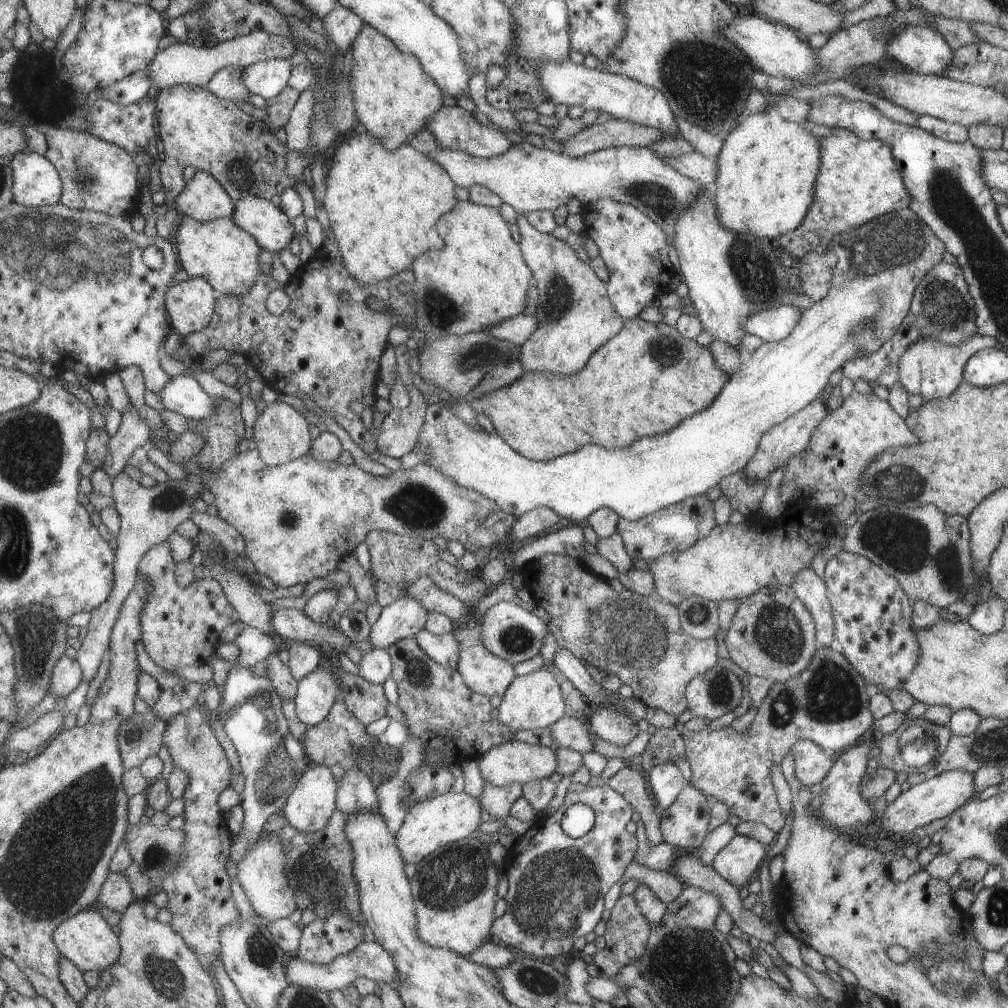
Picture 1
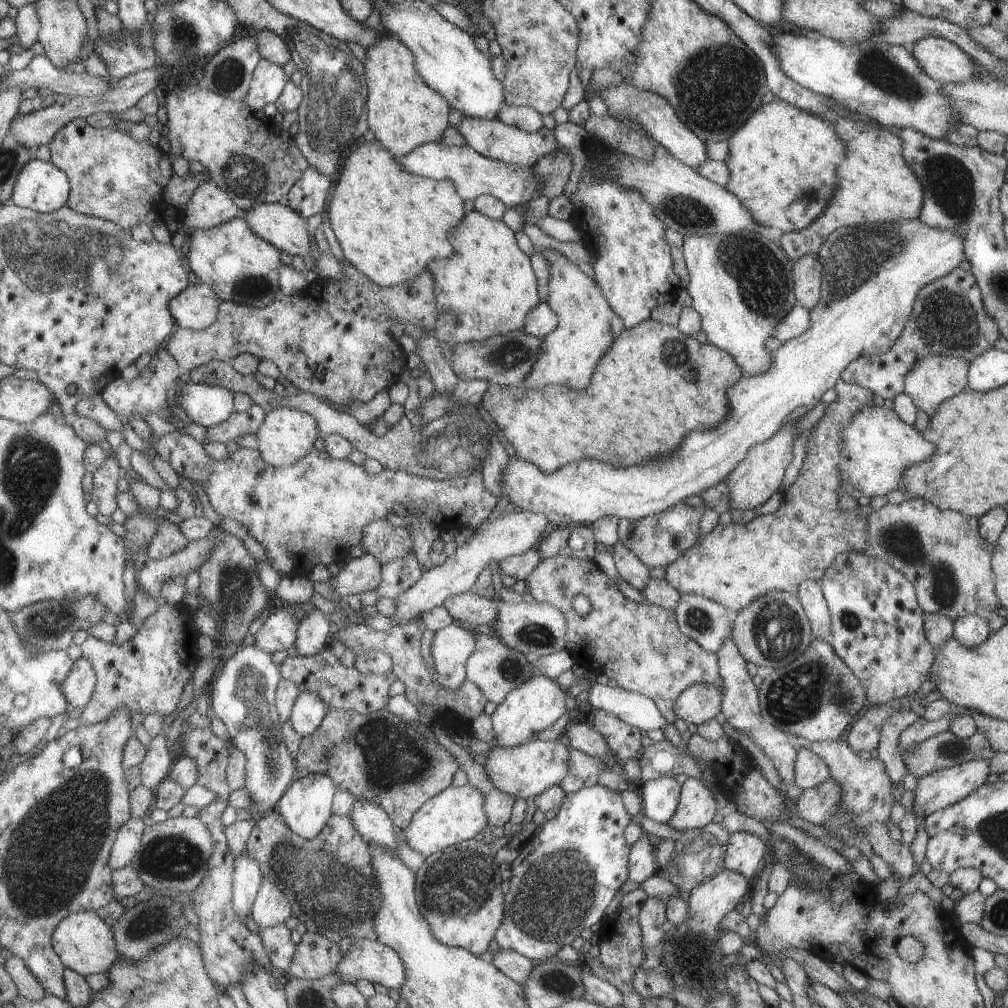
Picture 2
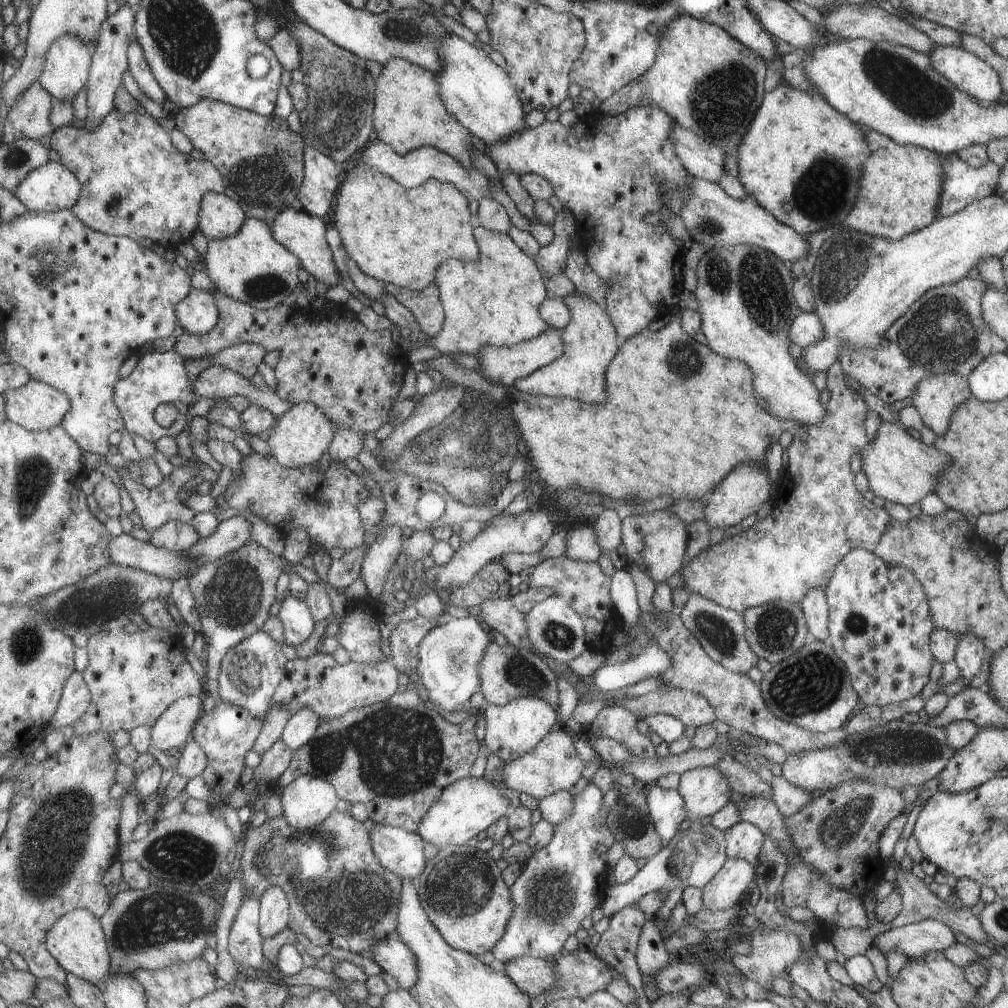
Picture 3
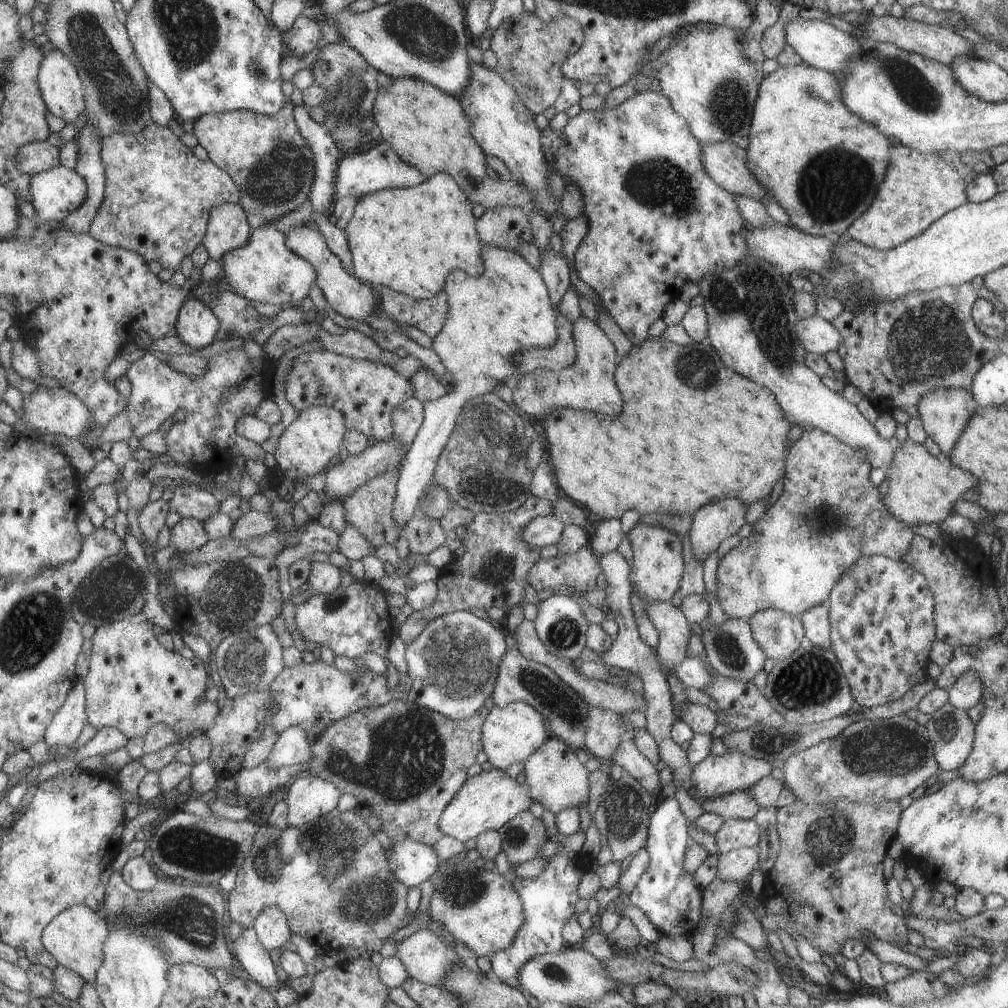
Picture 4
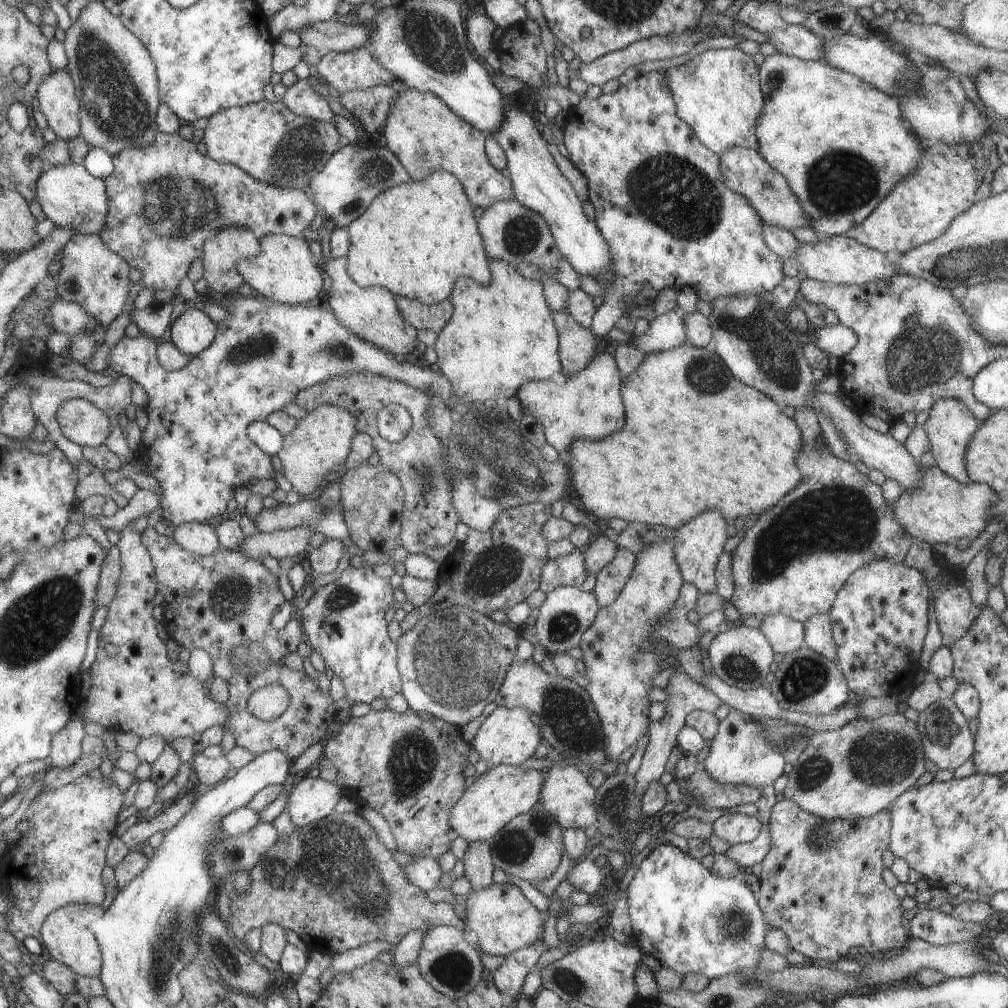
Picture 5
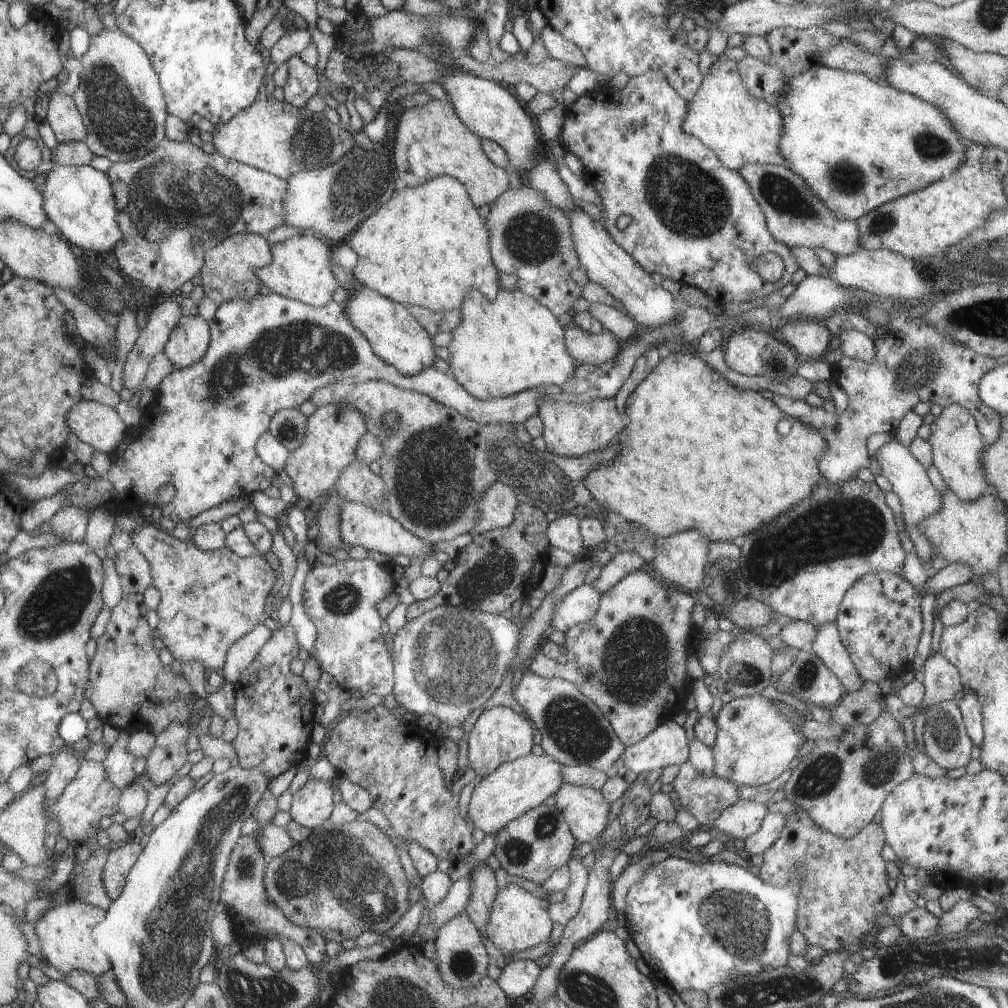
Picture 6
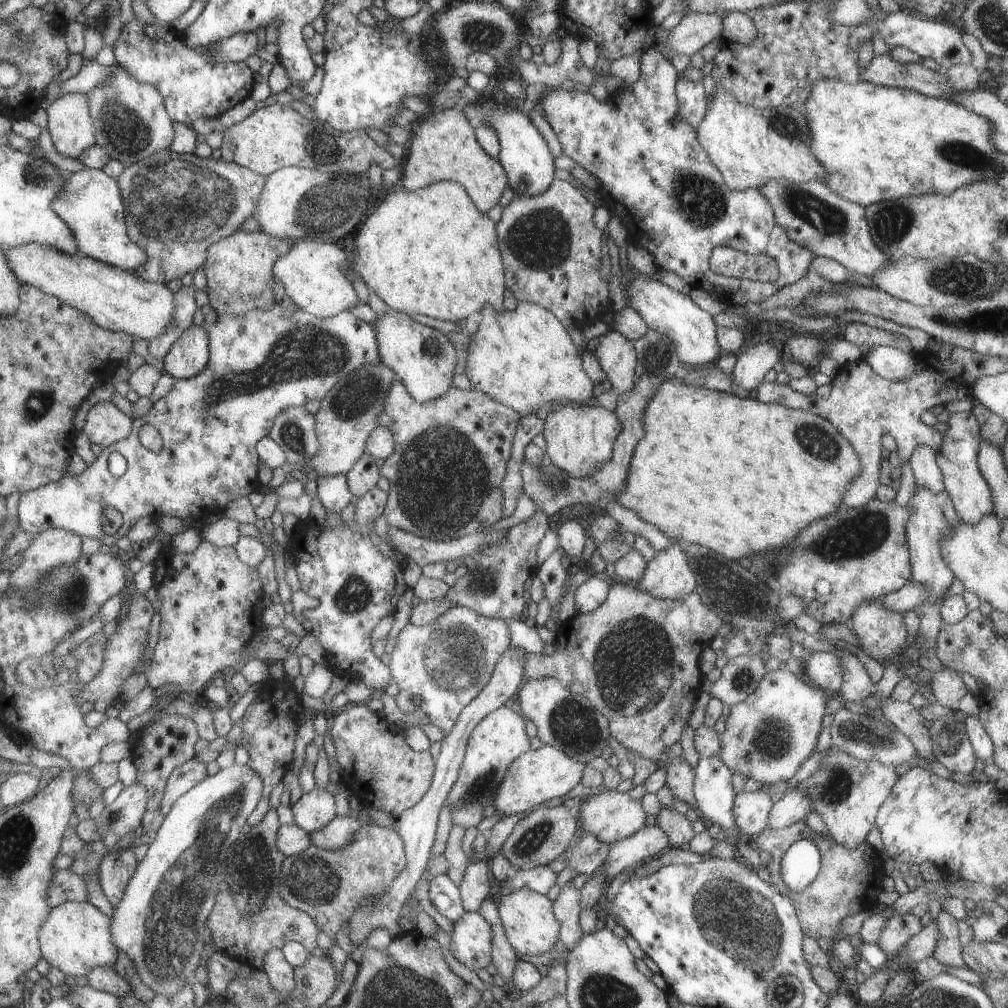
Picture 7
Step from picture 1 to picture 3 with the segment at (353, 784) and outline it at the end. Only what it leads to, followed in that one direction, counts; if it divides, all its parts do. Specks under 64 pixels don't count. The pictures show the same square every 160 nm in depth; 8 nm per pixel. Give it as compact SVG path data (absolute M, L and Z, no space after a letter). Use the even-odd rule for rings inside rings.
M374 825L370 845L387 870L401 879L417 877L427 860L423 858L424 840L401 827Z

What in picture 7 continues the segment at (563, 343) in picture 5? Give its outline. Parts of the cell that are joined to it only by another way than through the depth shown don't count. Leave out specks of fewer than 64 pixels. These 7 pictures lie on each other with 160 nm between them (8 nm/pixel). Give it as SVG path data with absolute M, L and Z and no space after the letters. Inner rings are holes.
M609 328L603 336L599 336L593 352L617 393L629 390L634 385L637 355L633 342L619 331Z

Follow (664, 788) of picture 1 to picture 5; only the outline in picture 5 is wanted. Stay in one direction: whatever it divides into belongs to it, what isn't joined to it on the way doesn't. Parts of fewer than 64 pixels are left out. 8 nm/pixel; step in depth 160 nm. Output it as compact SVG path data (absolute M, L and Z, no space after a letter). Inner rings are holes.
M663 843L649 852L636 868L626 888L625 902L635 946L645 954L649 964L669 967L677 982L687 972L699 973L710 981L743 967L756 968L759 949L764 948L765 922L761 907L742 878L715 876L683 850L671 843Z

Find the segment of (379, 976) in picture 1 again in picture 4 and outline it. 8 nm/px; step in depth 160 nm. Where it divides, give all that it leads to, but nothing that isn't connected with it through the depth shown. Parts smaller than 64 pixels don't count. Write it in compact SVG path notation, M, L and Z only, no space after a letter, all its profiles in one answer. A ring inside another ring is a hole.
M424 926L397 942L394 956L401 961L407 977L418 983L440 986L450 966L459 962L448 944L450 940L440 940L431 928Z

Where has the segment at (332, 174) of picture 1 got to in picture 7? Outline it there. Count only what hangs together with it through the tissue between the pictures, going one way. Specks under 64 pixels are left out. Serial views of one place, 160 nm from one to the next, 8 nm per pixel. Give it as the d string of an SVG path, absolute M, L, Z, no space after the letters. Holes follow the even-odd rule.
M442 180L431 183L422 189L414 191L406 191L400 185L392 190L388 190L382 194L379 206L371 211L367 220L359 226L357 235L355 236L355 252L357 254L354 262L350 265L352 272L357 272L360 278L366 285L366 288L373 291L385 304L387 308L391 308L395 312L402 312L413 316L415 314L424 314L429 318L437 320L444 320L449 322L457 322L464 320L471 312L482 310L482 306L489 304L496 311L502 311L503 306L503 269L501 259L501 249L498 246L498 233L495 230L494 222L489 220L485 213L474 205L474 201L470 195L466 193L466 189L462 187L457 181Z

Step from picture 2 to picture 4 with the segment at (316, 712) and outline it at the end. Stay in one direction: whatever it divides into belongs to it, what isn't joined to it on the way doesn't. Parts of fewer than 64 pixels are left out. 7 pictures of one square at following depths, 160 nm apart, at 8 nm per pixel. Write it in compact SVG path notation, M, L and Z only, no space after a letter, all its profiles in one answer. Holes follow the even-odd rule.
M291 725L283 729L273 743L264 767L274 769L285 765L300 765L310 761L310 740L299 725Z

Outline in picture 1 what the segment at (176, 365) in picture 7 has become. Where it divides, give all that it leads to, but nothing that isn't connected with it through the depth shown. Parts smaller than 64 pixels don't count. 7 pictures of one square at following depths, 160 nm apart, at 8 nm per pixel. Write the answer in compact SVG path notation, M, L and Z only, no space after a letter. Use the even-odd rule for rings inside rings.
M186 277L167 290L166 310L180 336L203 330L214 314L217 297L206 279Z

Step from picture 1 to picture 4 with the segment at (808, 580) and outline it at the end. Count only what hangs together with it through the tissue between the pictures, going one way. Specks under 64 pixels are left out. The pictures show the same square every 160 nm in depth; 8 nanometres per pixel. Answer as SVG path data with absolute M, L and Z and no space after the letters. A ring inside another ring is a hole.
M824 600L819 604L810 606L802 612L803 626L806 627L806 635L809 644L815 644L830 649L830 636L828 625L828 602Z

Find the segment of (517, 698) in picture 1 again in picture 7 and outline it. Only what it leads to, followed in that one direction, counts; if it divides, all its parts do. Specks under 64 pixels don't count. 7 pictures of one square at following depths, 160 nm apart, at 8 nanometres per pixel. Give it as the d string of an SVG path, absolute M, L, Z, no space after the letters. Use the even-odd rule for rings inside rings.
M504 705L488 712L469 734L457 778L446 796L447 802L453 806L452 824L459 824L465 829L475 827L482 818L485 805L492 804L510 762L528 750L529 738L525 736L525 722L519 714Z

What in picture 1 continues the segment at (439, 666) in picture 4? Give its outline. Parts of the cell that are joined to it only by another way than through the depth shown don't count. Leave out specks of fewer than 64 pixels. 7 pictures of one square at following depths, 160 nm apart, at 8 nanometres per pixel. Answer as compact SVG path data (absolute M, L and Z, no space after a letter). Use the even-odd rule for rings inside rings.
M422 629L414 635L414 638L433 662L439 663L443 668L457 668L459 642L455 640L453 630L437 635Z

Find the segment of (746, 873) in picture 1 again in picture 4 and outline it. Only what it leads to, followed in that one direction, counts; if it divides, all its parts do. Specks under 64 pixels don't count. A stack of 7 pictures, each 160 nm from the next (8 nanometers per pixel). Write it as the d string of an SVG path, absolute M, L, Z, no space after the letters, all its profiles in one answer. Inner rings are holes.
M725 819L714 834L717 854L756 847L760 836L759 825L753 819Z

